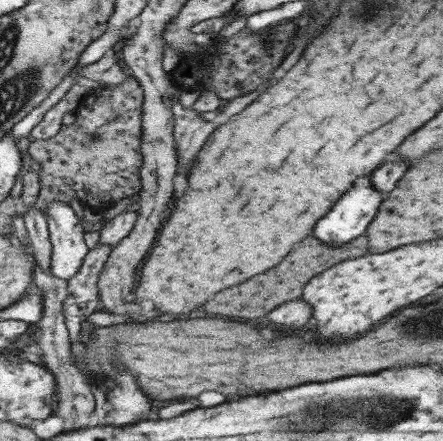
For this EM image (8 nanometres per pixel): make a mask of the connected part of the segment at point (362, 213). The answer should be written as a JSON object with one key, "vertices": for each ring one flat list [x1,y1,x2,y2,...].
{"vertices":[[368,175,354,179,352,185,348,187,348,191,344,191,338,197,338,201,330,207,330,211,324,217,320,217,320,221,316,221,314,237,330,247,341,246,343,243,350,242,351,239,366,231,366,227,374,219,380,203,382,203,382,191,372,187]]}

